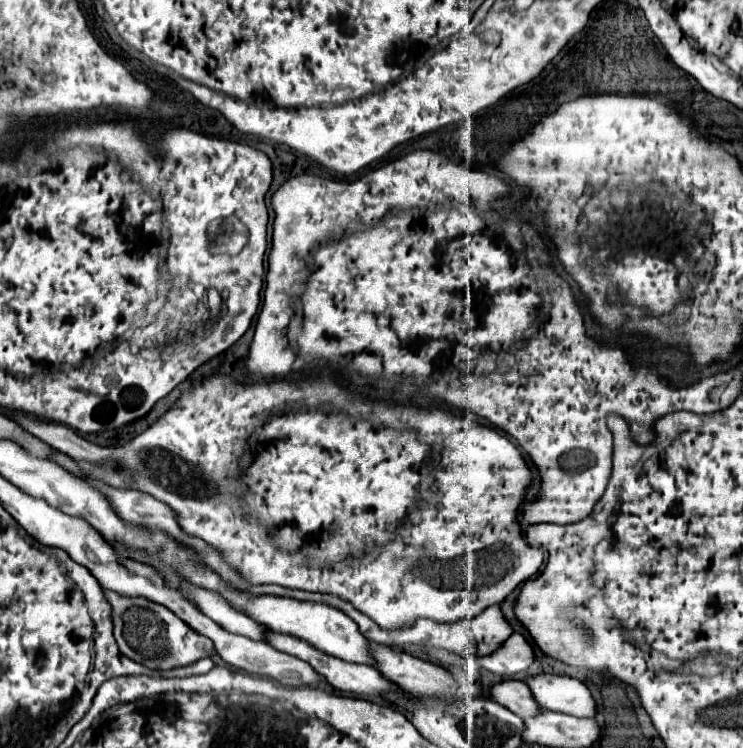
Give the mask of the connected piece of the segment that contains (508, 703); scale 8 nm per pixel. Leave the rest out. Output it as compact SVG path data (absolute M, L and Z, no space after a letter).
M507 680L507 682L495 684L491 688L491 696L493 696L493 700L497 700L505 708L509 708L511 712L521 716L523 720L533 718L541 712L541 706L533 698L529 686L523 684L521 680Z

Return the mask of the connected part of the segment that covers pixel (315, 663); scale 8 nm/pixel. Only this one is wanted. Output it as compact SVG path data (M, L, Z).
M267 632L267 642L273 644L275 648L287 652L287 654L293 654L305 662L309 662L313 666L315 672L319 672L333 688L337 690L349 690L353 694L387 694L387 692L395 692L399 690L391 680L387 680L377 668L371 668L371 666L365 666L365 664L351 664L351 662L345 662L345 660L339 660L339 658L333 658L333 656L327 656L319 650L315 650L313 646L309 646L307 642L299 640L299 638L291 638L287 634L275 634L275 632Z

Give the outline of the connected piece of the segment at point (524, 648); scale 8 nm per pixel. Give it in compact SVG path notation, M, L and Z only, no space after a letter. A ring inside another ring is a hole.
M513 634L509 636L501 648L497 652L493 652L491 656L485 658L477 658L477 662L487 668L489 672L497 674L497 676L515 676L519 672L525 672L535 660L535 650L531 646L531 642L521 636L521 634Z

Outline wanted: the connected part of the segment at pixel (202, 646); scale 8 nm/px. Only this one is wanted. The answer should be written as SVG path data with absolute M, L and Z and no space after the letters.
M105 592L109 604L113 606L113 626L115 640L127 658L151 668L151 670L169 670L177 666L189 666L201 658L213 656L215 646L207 636L193 632L183 620L179 620L171 610L161 604L151 604L149 600L127 600L115 596L115 592Z

